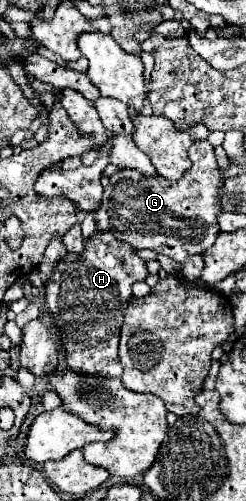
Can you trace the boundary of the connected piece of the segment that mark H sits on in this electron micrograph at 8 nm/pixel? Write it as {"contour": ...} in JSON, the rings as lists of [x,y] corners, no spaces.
{"contour":[[[97,232],[89,238],[81,256],[67,254],[67,258],[59,262],[47,282],[45,298],[61,332],[67,366],[73,372],[89,376],[121,376],[123,368],[117,356],[119,330],[125,308],[133,298],[131,284],[145,280],[145,276],[147,268],[137,252],[107,232]]]}

